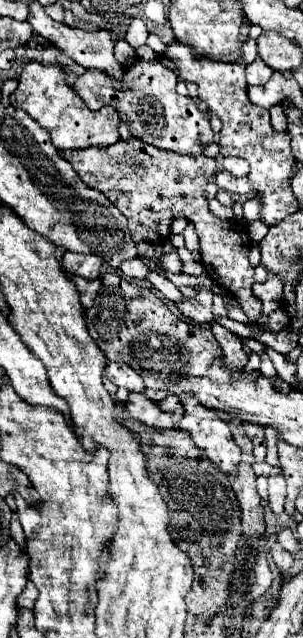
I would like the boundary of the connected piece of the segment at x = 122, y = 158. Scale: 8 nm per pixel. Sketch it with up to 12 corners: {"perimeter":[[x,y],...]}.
{"perimeter":[[140,142],[60,150],[134,242],[194,224],[206,274],[256,320],[250,236],[208,208],[208,156]]}

